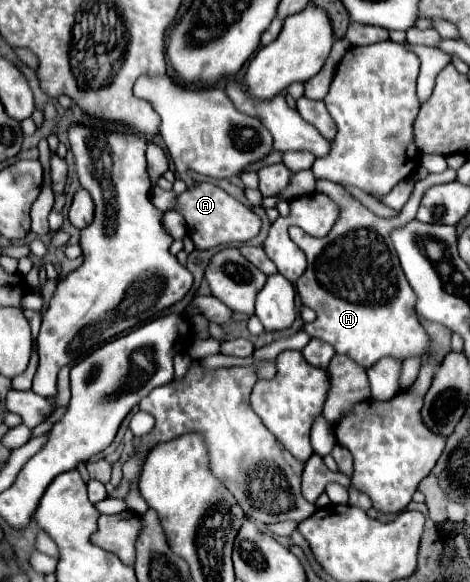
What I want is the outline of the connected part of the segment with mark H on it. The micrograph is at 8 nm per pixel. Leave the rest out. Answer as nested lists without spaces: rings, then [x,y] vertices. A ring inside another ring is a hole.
[[[453,169],[443,173],[429,173],[423,181],[415,183],[409,201],[401,213],[391,219],[373,215],[341,185],[327,179],[317,181],[317,191],[329,195],[341,207],[341,217],[331,233],[323,239],[309,237],[301,229],[289,229],[291,239],[303,249],[309,261],[307,271],[297,281],[301,301],[317,313],[315,321],[303,325],[303,331],[309,337],[327,341],[333,345],[335,353],[351,357],[365,369],[377,363],[381,357],[407,359],[413,355],[423,357],[429,353],[429,337],[415,313],[417,295],[413,293],[399,265],[391,241],[391,231],[395,227],[403,227],[407,223],[405,219],[415,219],[421,197],[429,187],[437,183],[449,183],[453,179]]]

